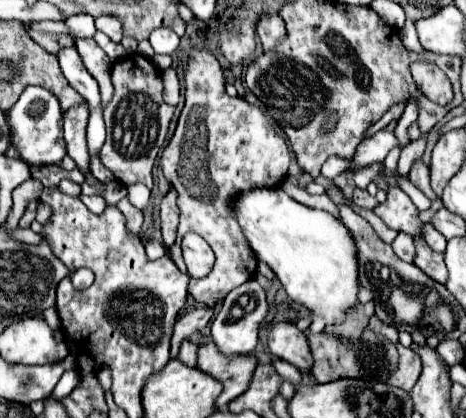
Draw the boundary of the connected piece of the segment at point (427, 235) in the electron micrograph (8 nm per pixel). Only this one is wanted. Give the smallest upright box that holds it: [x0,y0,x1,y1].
[422,223,446,251]

